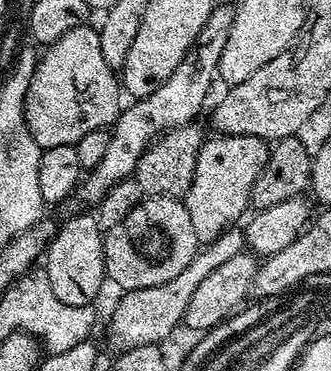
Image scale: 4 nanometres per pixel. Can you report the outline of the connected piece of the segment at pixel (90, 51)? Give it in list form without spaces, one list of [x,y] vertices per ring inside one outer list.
[[[86,24],[63,32],[37,59],[25,97],[25,123],[42,150],[76,146],[87,132],[112,127],[123,109],[118,75],[103,60],[97,30],[91,27]]]

